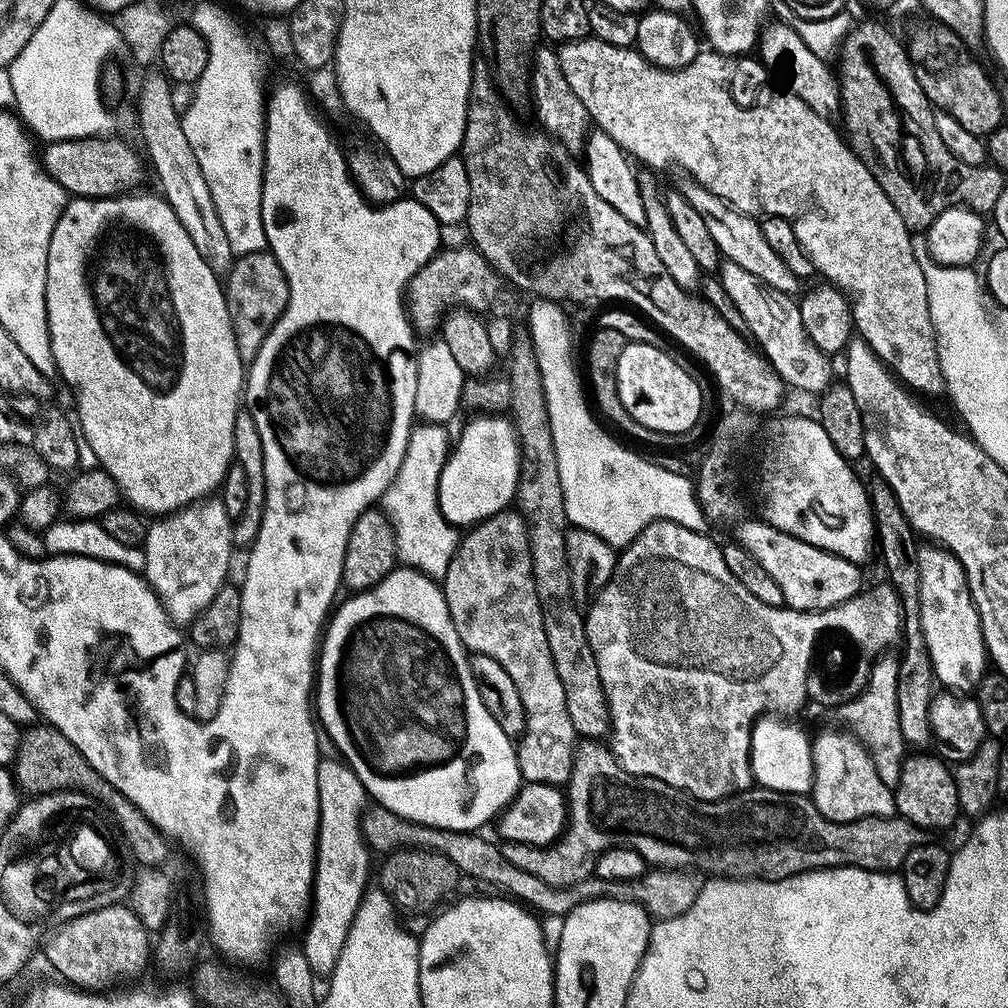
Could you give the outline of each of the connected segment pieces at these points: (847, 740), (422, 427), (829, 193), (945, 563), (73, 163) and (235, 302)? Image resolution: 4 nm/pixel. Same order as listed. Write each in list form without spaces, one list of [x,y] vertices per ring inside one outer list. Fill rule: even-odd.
[[[824,732],[814,740],[812,757],[816,766],[814,792],[817,797],[832,795],[828,804],[840,812],[852,811],[852,814],[864,804],[864,812],[878,818],[893,818],[897,815],[896,793],[882,782],[874,766],[868,749],[859,743],[855,736],[844,732]]]
[[[427,422],[413,427],[402,470],[398,470],[398,478],[394,478],[382,501],[383,511],[388,513],[388,521],[396,532],[400,564],[437,582],[446,578],[462,541],[461,533],[445,518],[440,508],[440,479],[454,447],[448,431],[443,424]]]
[[[589,38],[579,44],[559,45],[558,55],[562,62],[562,74],[566,74],[566,82],[574,89],[574,94],[582,101],[582,106],[592,115],[592,123],[599,131],[606,133],[610,138],[623,148],[629,157],[641,160],[649,164],[649,169],[664,168],[667,164],[677,164],[684,172],[689,172],[691,179],[701,189],[713,191],[718,198],[725,201],[732,208],[736,208],[744,215],[755,218],[767,218],[777,216],[783,220],[792,221],[792,229],[802,246],[802,250],[810,258],[817,273],[825,276],[829,285],[835,286],[841,292],[847,294],[854,301],[852,306],[852,319],[855,331],[859,339],[865,340],[876,352],[876,357],[882,363],[887,364],[889,369],[898,377],[901,384],[912,389],[915,393],[926,396],[943,397],[948,391],[946,378],[942,374],[942,366],[938,358],[938,346],[936,345],[936,331],[934,322],[930,318],[930,294],[926,286],[926,274],[924,264],[918,258],[914,258],[914,246],[912,245],[913,233],[908,231],[906,222],[902,222],[902,214],[894,210],[894,202],[886,198],[886,190],[876,180],[875,171],[863,164],[861,157],[850,147],[849,141],[844,140],[836,133],[832,122],[824,116],[814,114],[802,98],[798,98],[792,92],[785,90],[774,79],[773,73],[764,67],[763,63],[756,58],[745,58],[744,56],[724,56],[713,50],[701,51],[681,72],[665,72],[662,68],[653,66],[645,56],[635,47],[619,48],[607,45],[606,42],[595,38]]]
[[[924,546],[920,551],[921,620],[935,679],[947,691],[972,694],[979,689],[990,672],[988,647],[974,598],[970,592],[966,570],[954,562],[951,552],[939,546]]]
[[[115,138],[68,140],[49,143],[43,154],[45,172],[73,197],[82,200],[106,200],[136,190],[144,180],[146,164],[128,144]],[[144,163],[144,164],[143,164]]]
[[[271,251],[239,257],[226,277],[226,295],[238,354],[245,362],[254,361],[290,302],[290,286],[278,258]]]

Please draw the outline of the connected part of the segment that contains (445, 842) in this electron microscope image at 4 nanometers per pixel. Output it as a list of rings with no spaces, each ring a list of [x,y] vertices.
[[[368,818],[362,820],[363,839],[375,853],[378,851],[382,853],[382,856],[388,856],[394,852],[403,850],[433,852],[438,856],[444,856],[448,860],[454,862],[454,864],[458,866],[461,875],[464,875],[467,879],[468,877],[474,878],[480,882],[500,888],[506,891],[503,893],[520,901],[523,905],[526,905],[535,911],[540,910],[546,914],[557,916],[557,918],[567,916],[578,906],[588,904],[590,901],[614,900],[641,903],[643,907],[647,909],[649,915],[657,921],[673,920],[674,918],[681,917],[682,914],[686,914],[687,910],[690,910],[690,907],[694,906],[698,900],[698,894],[701,892],[704,885],[703,881],[699,879],[695,873],[689,871],[672,872],[664,869],[653,869],[650,870],[641,881],[624,880],[620,883],[592,877],[587,879],[586,882],[580,882],[574,888],[547,886],[546,882],[542,882],[540,878],[536,878],[534,875],[529,874],[524,870],[519,870],[504,856],[503,849],[498,844],[496,846],[488,842],[486,839],[482,838],[483,836],[481,835],[469,832],[446,831],[441,828],[427,827],[424,824],[410,823],[408,820],[402,820],[399,818],[384,819],[388,820],[368,820]]]

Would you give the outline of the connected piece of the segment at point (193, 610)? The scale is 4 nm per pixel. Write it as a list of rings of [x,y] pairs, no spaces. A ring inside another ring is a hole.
[[[209,498],[181,512],[173,512],[149,527],[148,542],[143,547],[146,554],[143,575],[177,625],[191,625],[199,620],[229,583],[228,571],[232,568],[234,553],[233,527],[234,521],[220,498]]]

